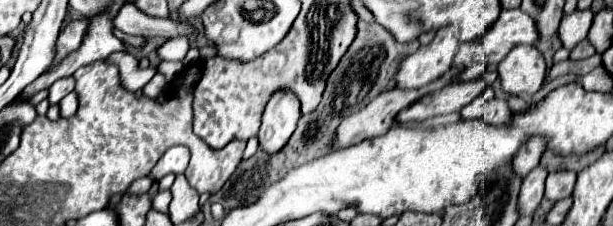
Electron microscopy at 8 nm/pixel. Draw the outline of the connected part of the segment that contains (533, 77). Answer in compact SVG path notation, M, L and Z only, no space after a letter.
M514 45L500 61L498 73L508 95L534 95L546 77L546 63L534 45Z

